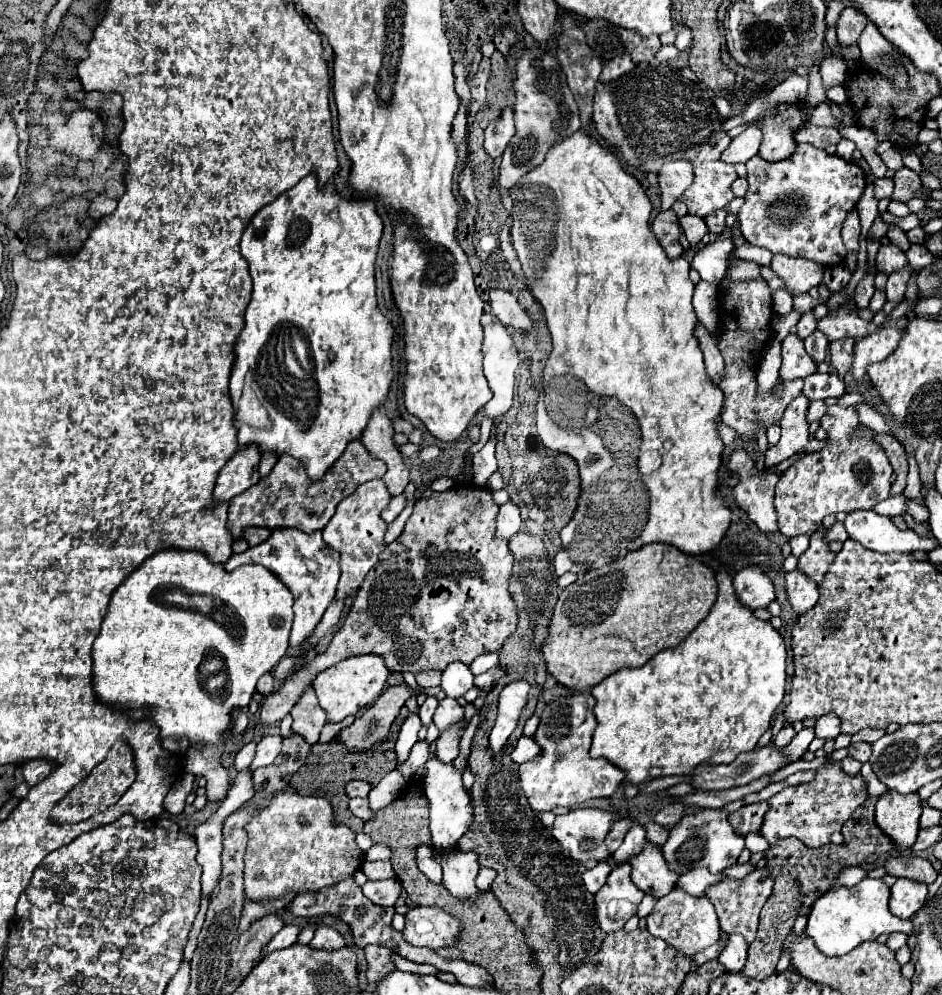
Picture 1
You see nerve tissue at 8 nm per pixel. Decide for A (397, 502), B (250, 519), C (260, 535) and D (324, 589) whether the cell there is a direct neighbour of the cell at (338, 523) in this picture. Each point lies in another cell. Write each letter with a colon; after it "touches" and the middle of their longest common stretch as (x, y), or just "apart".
A: touches (382, 510)
B: touches (347, 496)
C: apart
D: touches (338, 561)

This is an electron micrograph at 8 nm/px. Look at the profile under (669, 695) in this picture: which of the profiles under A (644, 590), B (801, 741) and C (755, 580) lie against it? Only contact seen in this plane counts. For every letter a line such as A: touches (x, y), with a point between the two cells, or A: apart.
A: touches (669, 646)
B: touches (733, 760)
C: touches (737, 596)

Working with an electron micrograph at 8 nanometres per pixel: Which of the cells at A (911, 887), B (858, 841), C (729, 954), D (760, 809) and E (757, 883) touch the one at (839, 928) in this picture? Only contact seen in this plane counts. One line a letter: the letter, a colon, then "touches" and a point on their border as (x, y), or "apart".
A: touches (890, 909)
B: touches (818, 898)
C: apart
D: apart
E: apart

